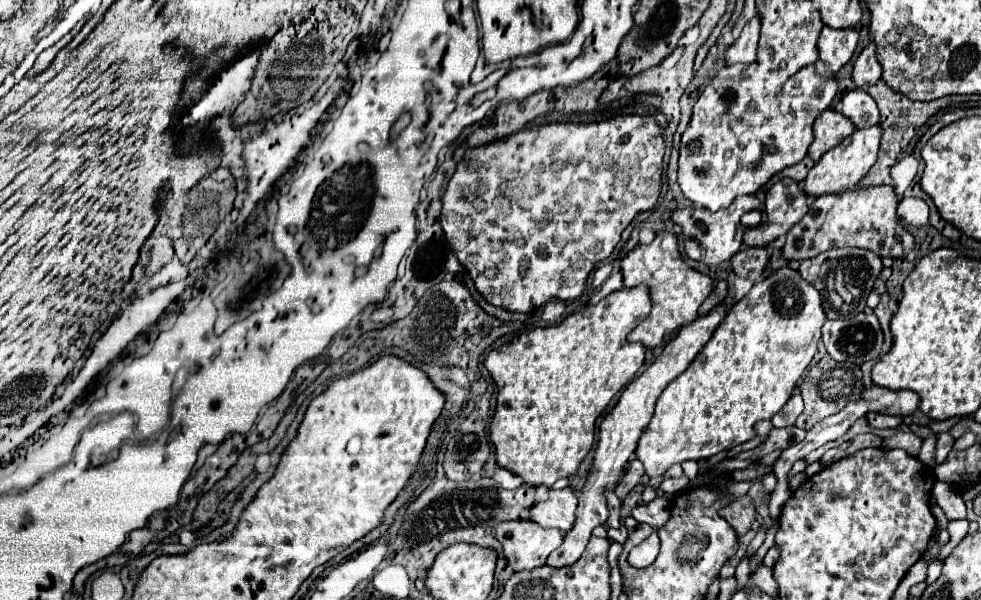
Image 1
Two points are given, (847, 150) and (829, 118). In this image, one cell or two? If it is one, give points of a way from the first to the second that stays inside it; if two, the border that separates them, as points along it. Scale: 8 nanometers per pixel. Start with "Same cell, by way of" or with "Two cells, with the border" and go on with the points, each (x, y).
Two cells, with the border (816, 163), (826, 153), (829, 153), (829, 150), (832, 150), (843, 142), (845, 138), (851, 136), (856, 129)

